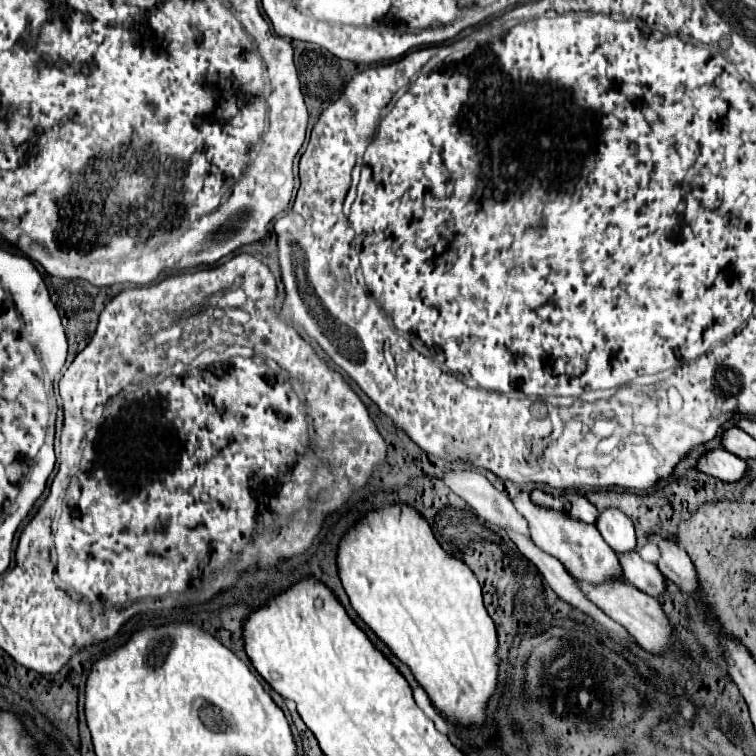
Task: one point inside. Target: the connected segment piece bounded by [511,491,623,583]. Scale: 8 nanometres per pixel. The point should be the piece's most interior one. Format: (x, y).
(579, 546)

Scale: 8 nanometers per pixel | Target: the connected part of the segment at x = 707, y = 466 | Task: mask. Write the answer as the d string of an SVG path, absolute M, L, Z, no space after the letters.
M713 449L713 451L703 453L697 459L697 469L707 475L713 475L721 481L733 483L733 481L739 481L747 473L747 463L741 461L739 457L731 455L725 449Z

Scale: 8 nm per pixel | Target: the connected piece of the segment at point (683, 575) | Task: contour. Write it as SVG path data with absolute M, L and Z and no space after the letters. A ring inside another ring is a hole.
M659 539L657 543L659 547L659 563L657 567L661 569L661 573L673 581L683 593L693 593L697 591L697 577L695 577L695 567L689 559L689 555L679 549L677 541L673 539Z

